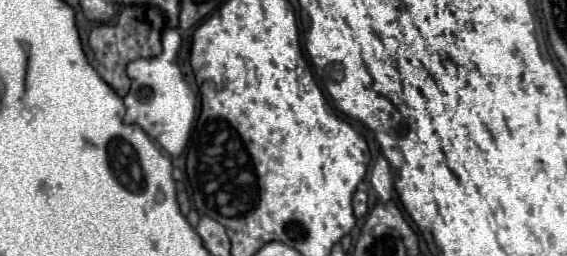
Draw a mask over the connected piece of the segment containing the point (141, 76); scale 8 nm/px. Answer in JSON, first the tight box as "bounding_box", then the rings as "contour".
{"bounding_box":[123,28,195,156],"contour":[[[175,28],[163,32],[163,52],[153,58],[139,58],[127,64],[127,76],[131,78],[131,90],[123,98],[127,114],[125,124],[141,126],[153,140],[157,140],[171,156],[179,156],[190,139],[195,121],[195,94],[183,80],[177,63],[181,38]]]}

